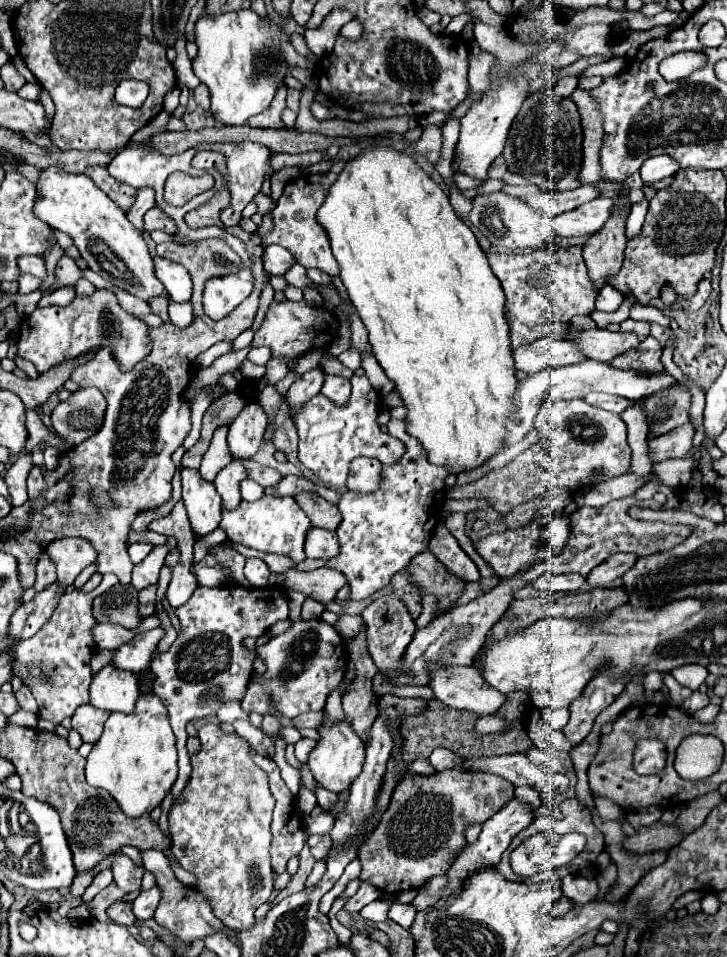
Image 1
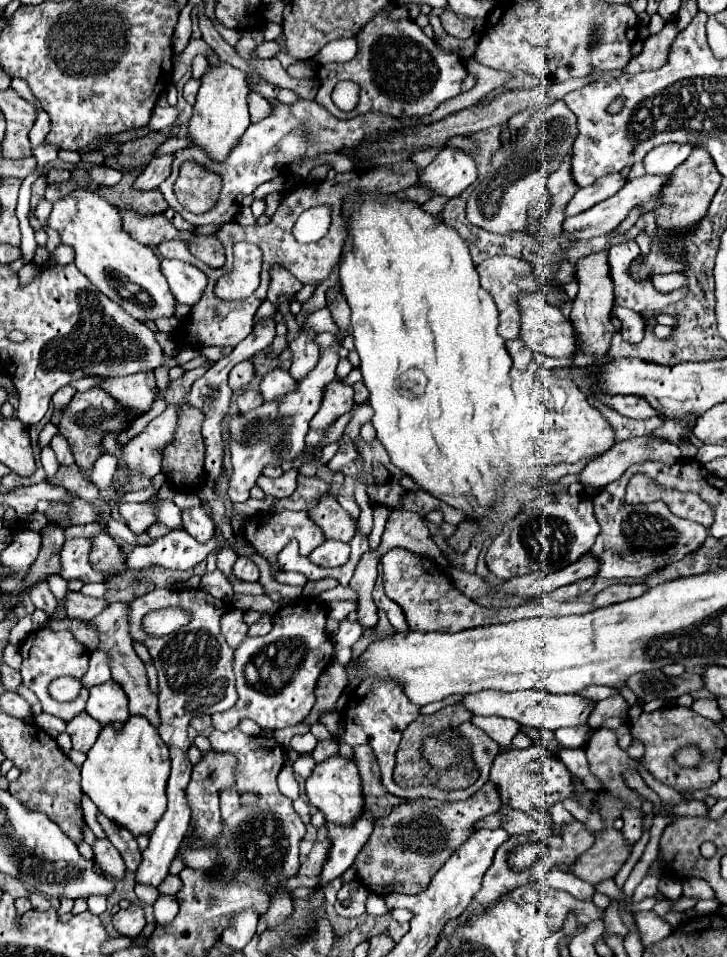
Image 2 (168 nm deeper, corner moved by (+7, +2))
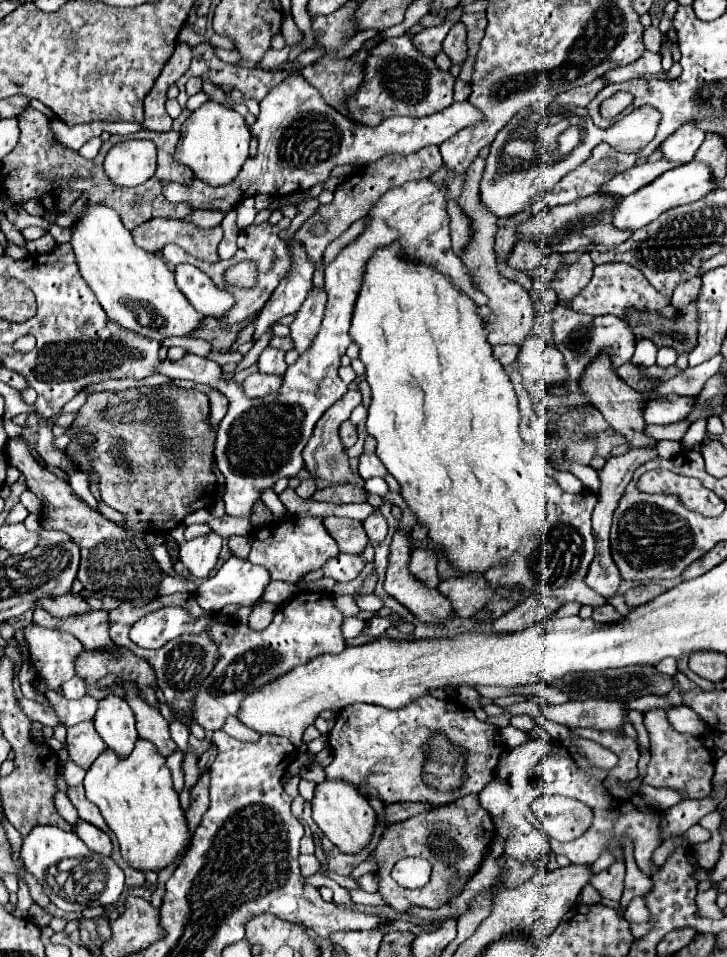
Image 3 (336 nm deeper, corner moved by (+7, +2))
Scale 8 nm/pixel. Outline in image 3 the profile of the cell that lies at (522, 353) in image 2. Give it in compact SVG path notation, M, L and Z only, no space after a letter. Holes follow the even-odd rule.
M496 345L492 347L492 355L502 363L502 365L510 365L516 361L516 353L518 353L518 345Z

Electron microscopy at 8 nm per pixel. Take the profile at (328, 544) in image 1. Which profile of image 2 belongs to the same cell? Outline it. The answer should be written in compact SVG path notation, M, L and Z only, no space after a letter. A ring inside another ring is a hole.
M326 539L308 555L308 559L320 567L340 567L344 565L344 561L348 561L348 553L350 553L348 543Z

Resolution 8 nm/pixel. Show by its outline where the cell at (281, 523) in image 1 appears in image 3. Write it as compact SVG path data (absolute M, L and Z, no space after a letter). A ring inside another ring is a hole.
M298 517L298 519L286 519L280 523L272 523L260 531L256 531L252 539L252 551L248 561L262 565L270 571L272 579L280 579L286 583L300 581L306 573L320 569L328 559L336 557L338 545L326 531L322 519L318 517Z

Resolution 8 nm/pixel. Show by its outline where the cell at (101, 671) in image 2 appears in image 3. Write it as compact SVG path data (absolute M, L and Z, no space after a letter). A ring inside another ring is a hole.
M72 677L72 679L66 681L60 689L62 689L62 693L64 693L66 699L80 699L80 697L84 697L84 693L86 693L84 679L80 679L80 677Z

